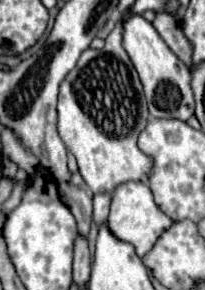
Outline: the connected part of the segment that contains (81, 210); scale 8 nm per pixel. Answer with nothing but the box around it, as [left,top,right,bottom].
[57,182,91,236]

